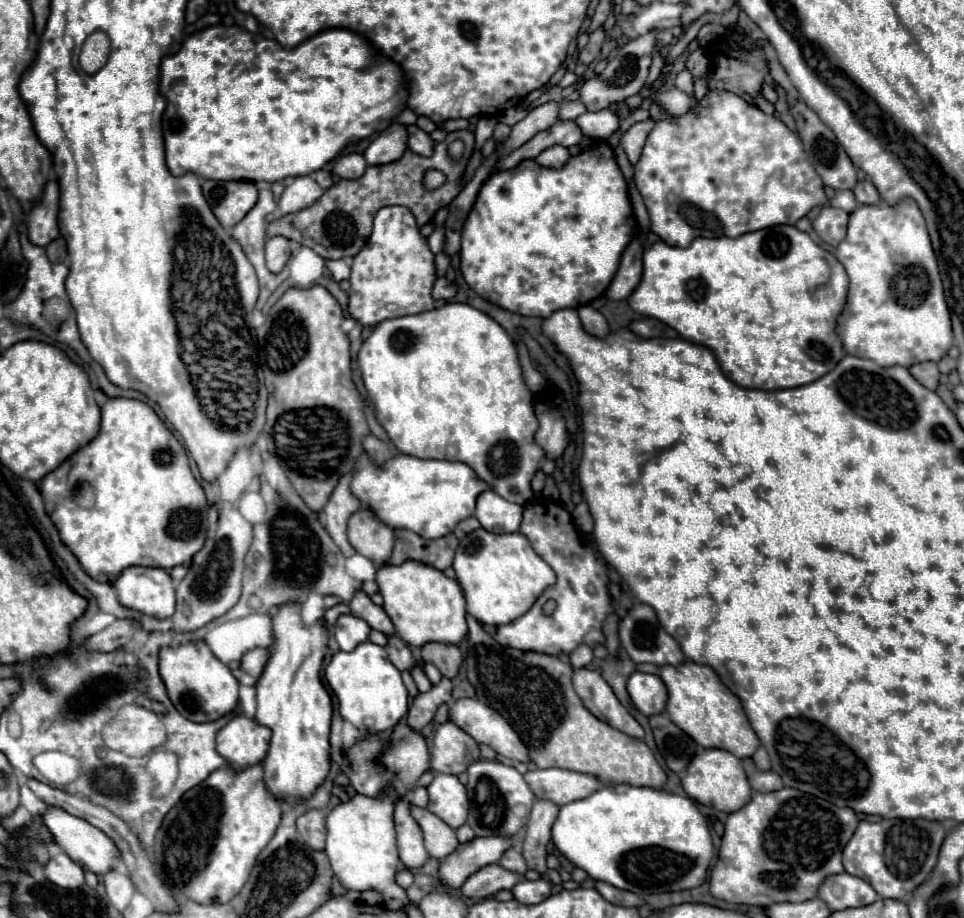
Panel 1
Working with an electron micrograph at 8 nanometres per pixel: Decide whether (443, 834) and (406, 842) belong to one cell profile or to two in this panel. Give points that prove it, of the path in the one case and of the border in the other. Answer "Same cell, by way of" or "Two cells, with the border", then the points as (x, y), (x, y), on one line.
Two cells, with the border (412, 804), (411, 815), (417, 820), (423, 832), (425, 847), (430, 858)

